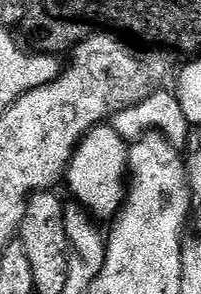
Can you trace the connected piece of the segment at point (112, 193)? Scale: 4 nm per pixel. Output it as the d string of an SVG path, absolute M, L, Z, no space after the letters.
M98 125L90 129L81 142L73 149L73 156L69 158L67 168L67 183L69 179L69 191L72 197L85 211L92 213L98 220L112 220L121 210L121 204L125 202L127 190L127 168L129 165L129 153L126 140L122 139L112 125Z

